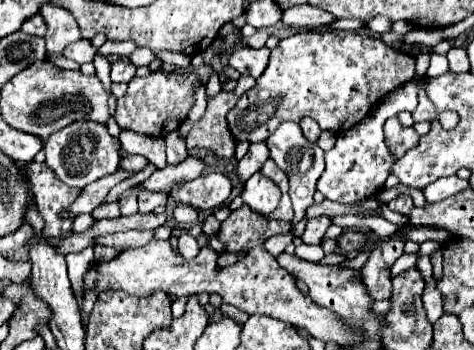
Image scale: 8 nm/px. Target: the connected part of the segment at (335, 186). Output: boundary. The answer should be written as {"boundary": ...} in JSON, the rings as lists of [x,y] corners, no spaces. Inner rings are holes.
{"boundary":[[[421,81],[401,85],[401,89],[395,89],[375,109],[371,109],[369,115],[359,121],[359,125],[355,125],[353,129],[337,137],[335,147],[325,153],[325,171],[317,181],[317,191],[323,193],[325,199],[337,201],[337,203],[355,203],[383,189],[385,179],[391,175],[391,167],[397,161],[385,145],[383,125],[387,119],[397,117],[397,113],[401,111],[415,111],[419,87],[421,87]]]}

